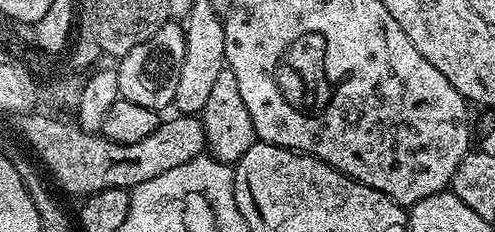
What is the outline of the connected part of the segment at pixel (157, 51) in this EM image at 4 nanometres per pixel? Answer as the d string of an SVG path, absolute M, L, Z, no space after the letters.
M167 20L158 31L148 36L148 40L144 40L144 44L136 44L136 48L132 48L132 52L125 54L116 66L120 97L124 100L132 100L132 104L144 104L144 108L165 111L165 106L169 107L176 96L176 80L180 80L180 68L184 64L185 43L185 29L177 21Z

